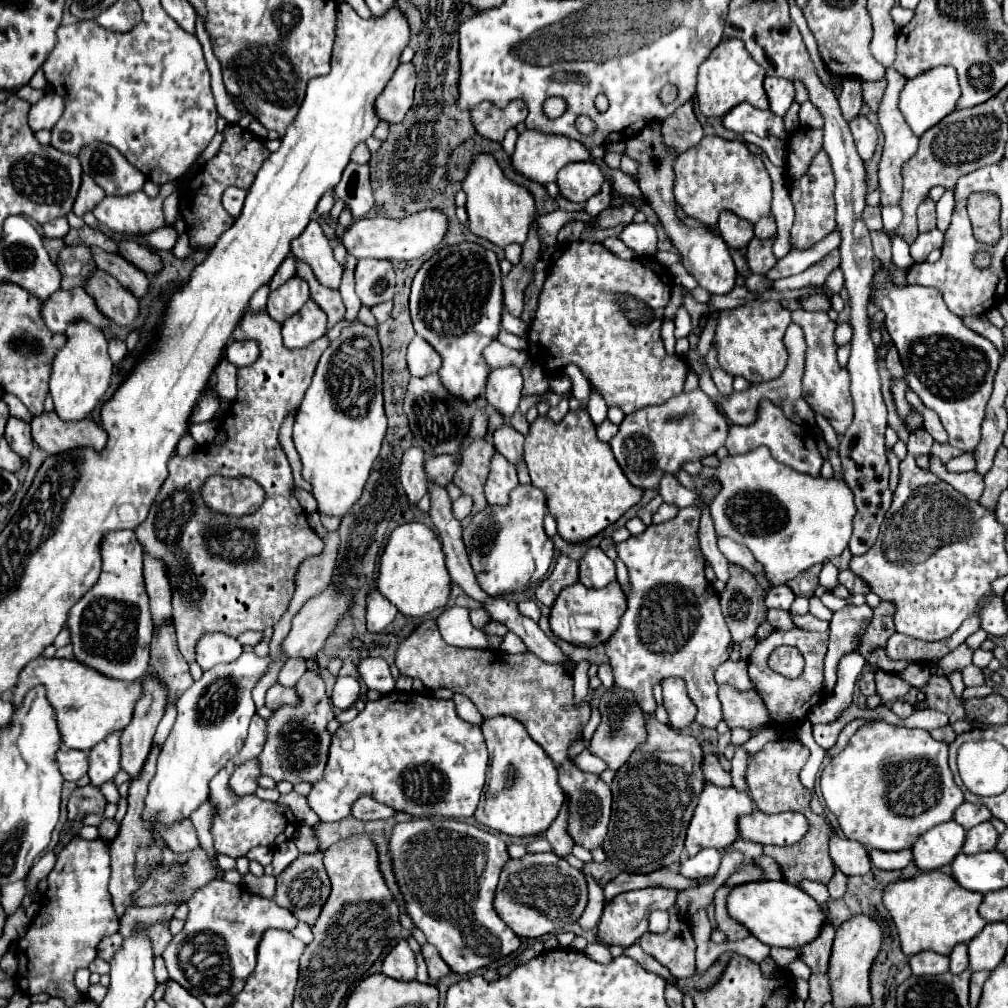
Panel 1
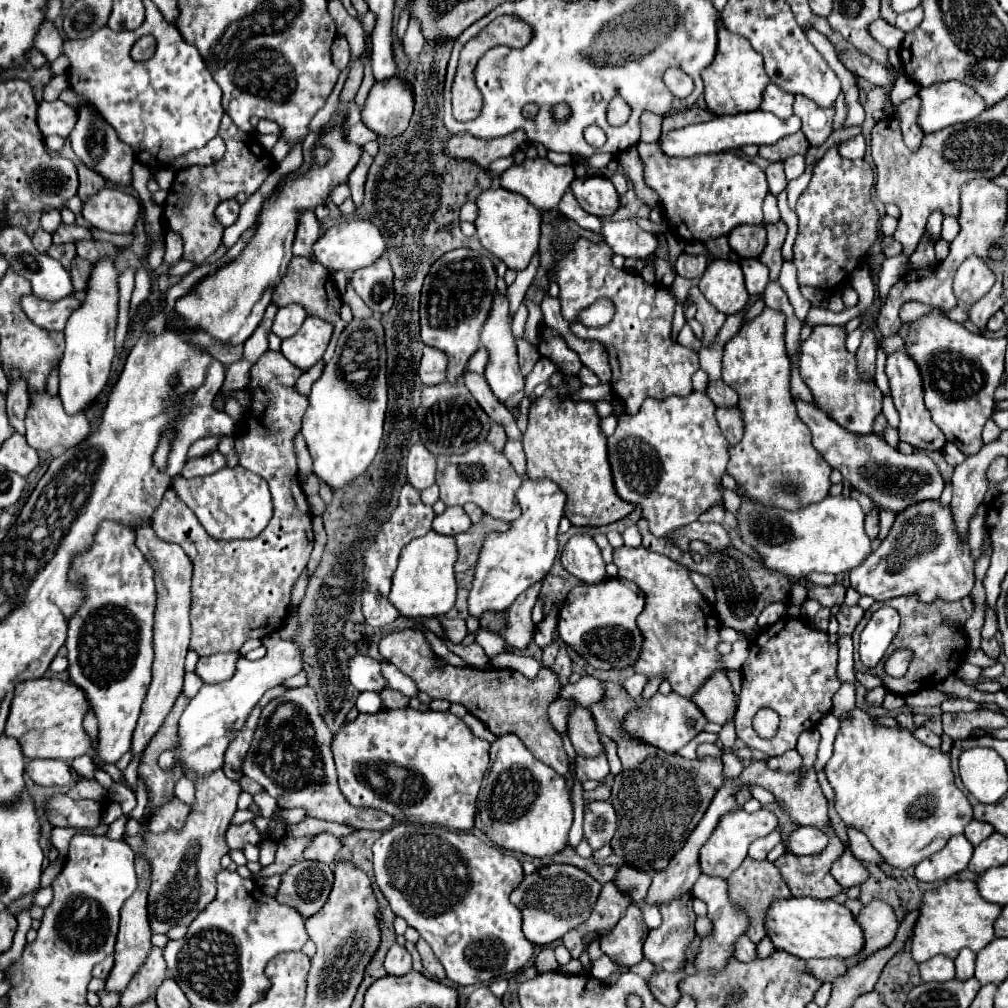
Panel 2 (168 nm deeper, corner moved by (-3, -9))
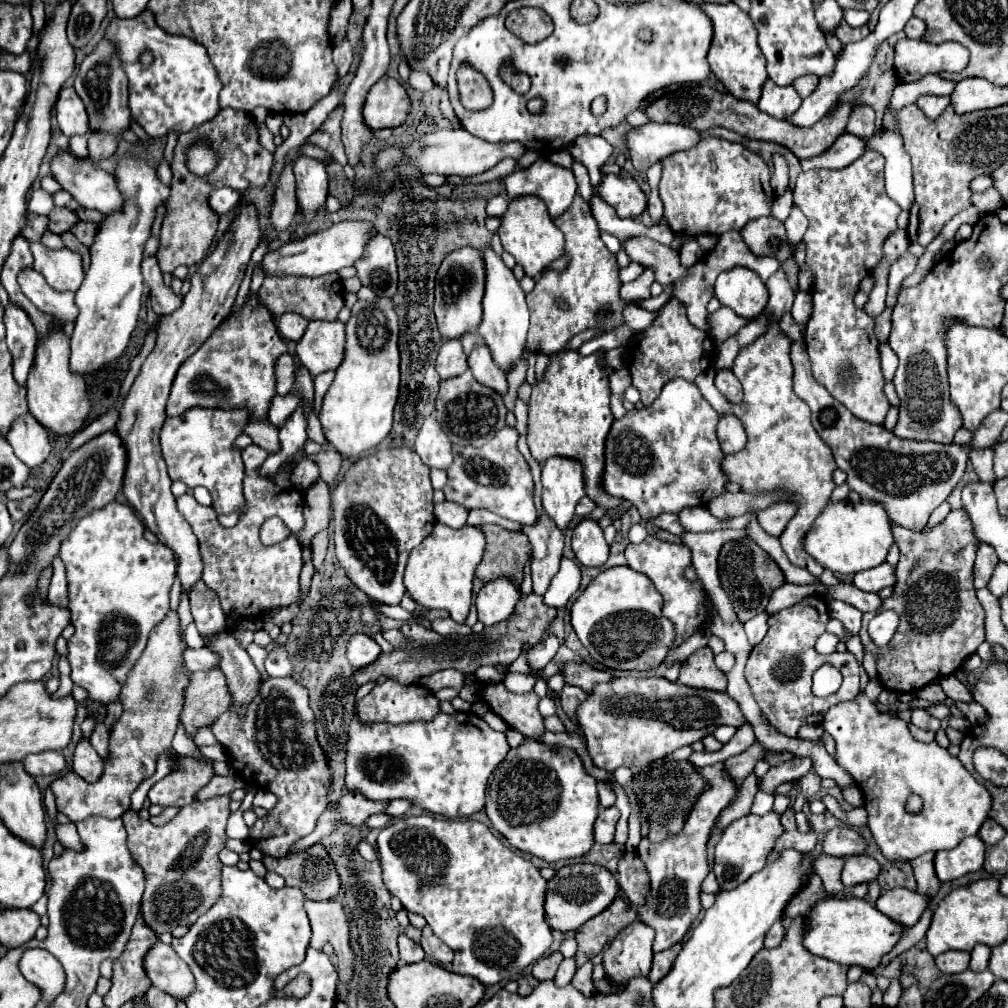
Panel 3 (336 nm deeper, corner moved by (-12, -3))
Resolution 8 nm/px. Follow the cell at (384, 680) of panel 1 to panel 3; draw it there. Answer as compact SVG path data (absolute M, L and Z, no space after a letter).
M364 634L352 636L352 640L348 642L348 650L346 650L346 656L348 656L354 670L366 668L368 664L376 662L380 658L380 654L382 654L382 650L374 642L374 638L364 636Z

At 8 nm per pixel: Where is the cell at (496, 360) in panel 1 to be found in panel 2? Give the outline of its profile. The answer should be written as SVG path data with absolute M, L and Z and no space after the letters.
M479 348L471 358L469 358L469 364L467 364L467 368L471 370L471 372L477 372L477 374L483 374L483 370L485 370L485 364L487 364L487 350L483 350L483 348Z

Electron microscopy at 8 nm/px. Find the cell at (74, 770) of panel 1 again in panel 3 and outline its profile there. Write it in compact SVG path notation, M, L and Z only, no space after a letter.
M40 752L40 754L28 754L24 758L24 768L32 776L50 776L50 774L62 774L66 770L66 760L62 752Z

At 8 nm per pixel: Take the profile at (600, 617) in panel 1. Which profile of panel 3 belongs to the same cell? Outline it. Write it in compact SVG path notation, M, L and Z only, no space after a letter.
M614 566L600 572L570 608L578 640L596 662L612 670L650 670L664 662L674 642L674 626L660 610L660 592L648 576L628 566Z

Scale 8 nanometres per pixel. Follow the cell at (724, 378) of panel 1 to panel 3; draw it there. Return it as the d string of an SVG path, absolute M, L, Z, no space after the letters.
M632 238L624 242L624 246L628 256L634 262L640 262L642 266L648 266L654 270L656 282L660 282L662 286L680 280L684 272L688 272L688 268L680 264L678 252L670 246L656 244L654 240L648 240L648 238Z

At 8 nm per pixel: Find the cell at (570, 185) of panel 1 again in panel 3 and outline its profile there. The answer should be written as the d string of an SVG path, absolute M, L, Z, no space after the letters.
M604 174L596 192L616 210L620 218L634 218L646 208L646 196L638 182L630 176L624 178L620 174Z

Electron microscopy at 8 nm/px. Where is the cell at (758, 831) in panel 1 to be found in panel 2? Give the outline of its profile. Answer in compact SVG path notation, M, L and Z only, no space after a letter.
M801 826L789 836L785 846L787 846L787 852L801 856L801 854L819 854L821 850L827 848L827 842L829 838L823 830L815 826Z

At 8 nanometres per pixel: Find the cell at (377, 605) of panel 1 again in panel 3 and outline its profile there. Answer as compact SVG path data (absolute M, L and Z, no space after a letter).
M400 448L360 458L334 488L332 508L336 558L348 578L372 600L394 606L400 604L406 594L402 574L408 554L436 524L432 514L432 494L430 468L420 462L420 456L414 450Z

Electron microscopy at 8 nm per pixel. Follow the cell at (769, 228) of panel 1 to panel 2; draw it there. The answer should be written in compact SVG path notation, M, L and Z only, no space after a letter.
M769 192L767 196L765 196L765 204L763 204L763 214L765 214L765 222L771 222L771 224L775 224L775 222L779 222L779 208L777 208L777 198Z

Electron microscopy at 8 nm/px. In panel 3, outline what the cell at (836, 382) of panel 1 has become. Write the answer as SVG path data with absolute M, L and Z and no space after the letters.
M866 150L858 160L842 170L808 170L802 172L794 186L794 204L808 218L806 264L816 276L812 288L814 310L806 324L806 346L814 378L832 394L834 400L844 404L856 418L870 424L884 424L890 402L884 394L884 376L880 370L878 340L874 336L874 318L854 306L854 294L860 280L866 278L882 258L882 244L888 234L896 230L896 218L902 208L892 202L884 192L884 156L876 150Z

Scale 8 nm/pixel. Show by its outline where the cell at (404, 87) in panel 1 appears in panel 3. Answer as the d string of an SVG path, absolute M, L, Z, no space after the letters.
M382 76L364 102L364 122L372 128L396 128L406 122L412 100L396 78Z

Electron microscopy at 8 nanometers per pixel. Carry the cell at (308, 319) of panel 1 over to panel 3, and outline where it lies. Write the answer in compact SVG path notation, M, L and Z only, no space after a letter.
M312 320L296 344L296 356L312 376L336 370L344 356L344 324Z

